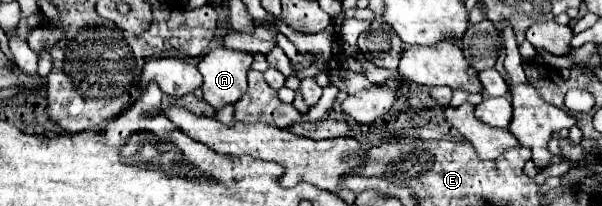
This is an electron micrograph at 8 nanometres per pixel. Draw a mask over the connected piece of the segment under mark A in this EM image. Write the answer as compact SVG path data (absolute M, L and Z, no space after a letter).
M224 46L212 48L198 62L198 70L204 76L202 92L204 100L212 108L234 104L246 92L246 74L252 64L252 54L228 50Z

